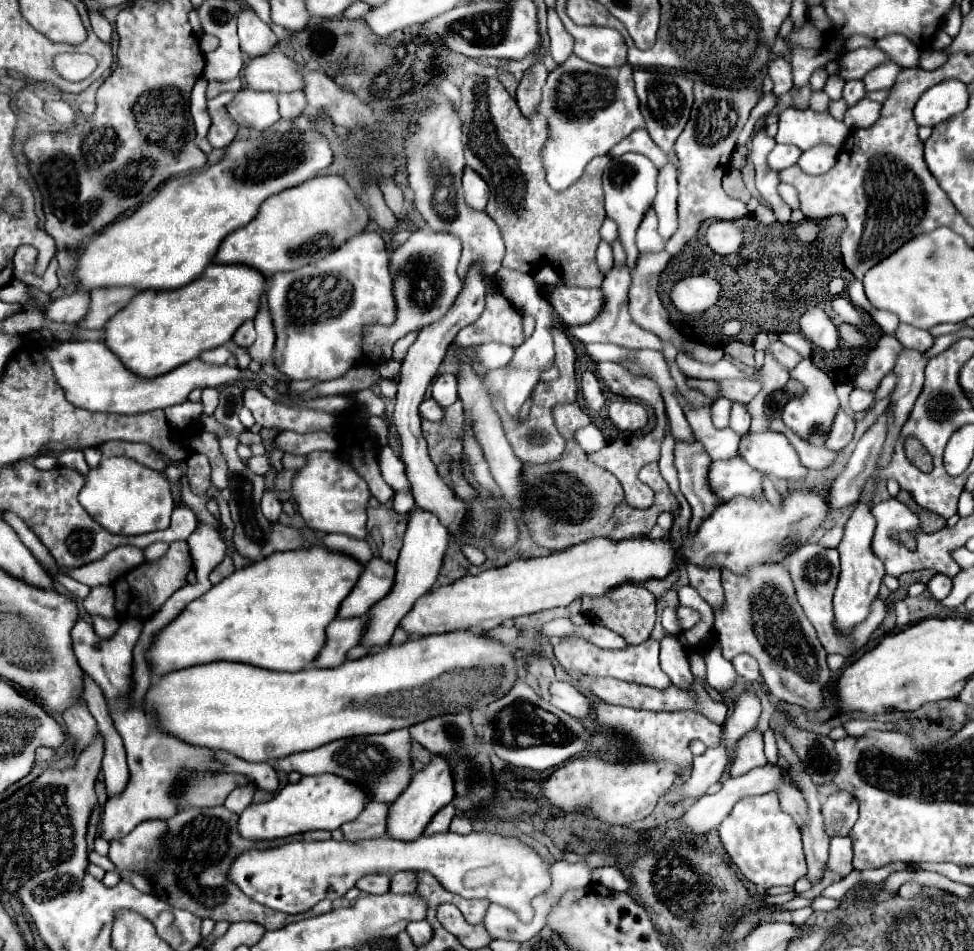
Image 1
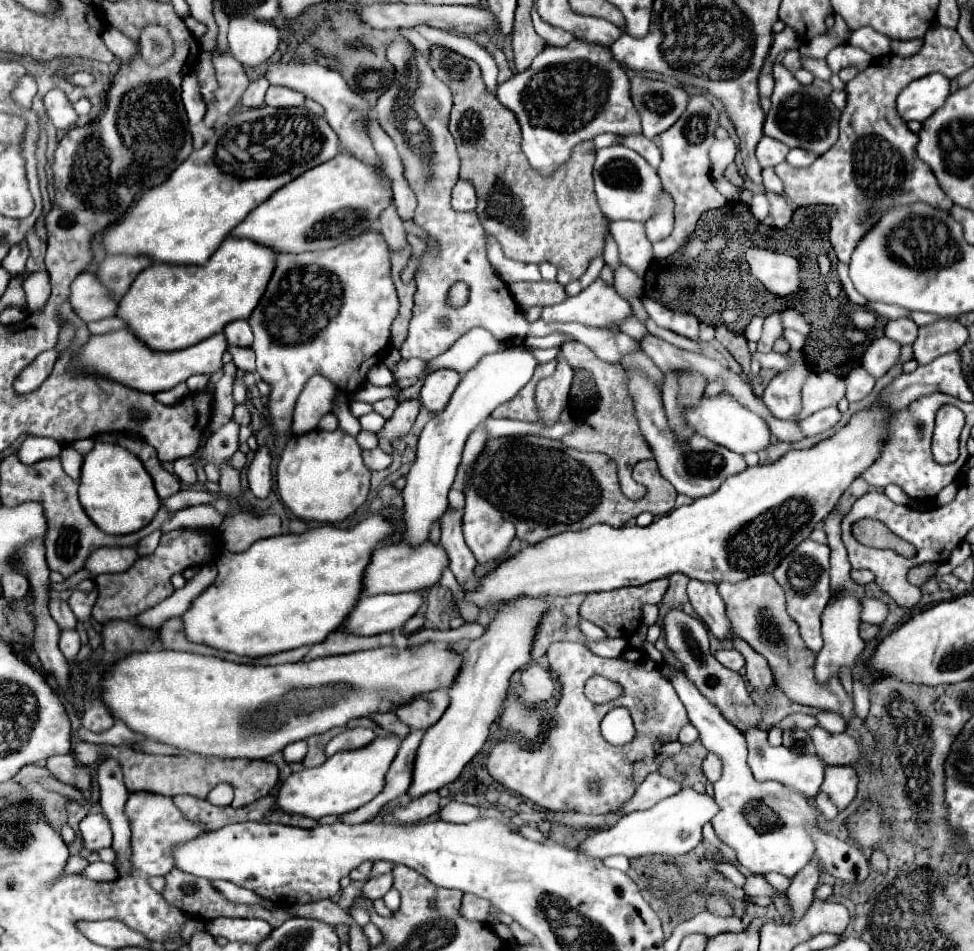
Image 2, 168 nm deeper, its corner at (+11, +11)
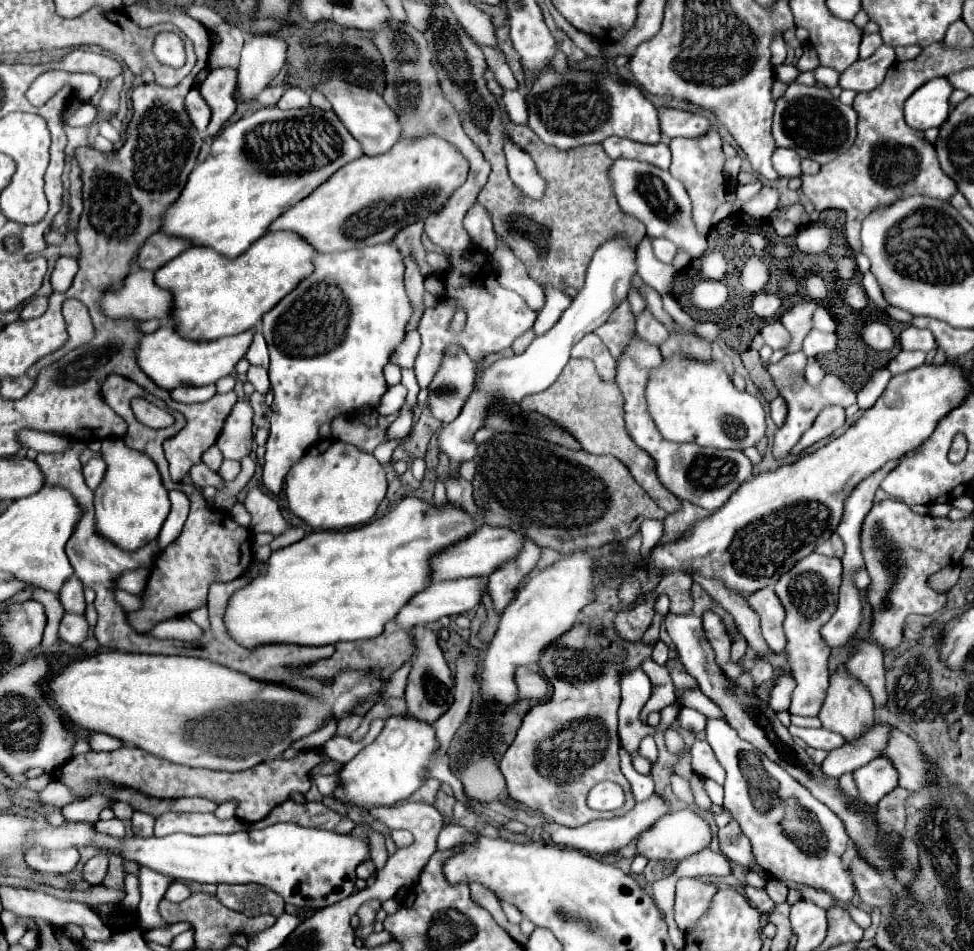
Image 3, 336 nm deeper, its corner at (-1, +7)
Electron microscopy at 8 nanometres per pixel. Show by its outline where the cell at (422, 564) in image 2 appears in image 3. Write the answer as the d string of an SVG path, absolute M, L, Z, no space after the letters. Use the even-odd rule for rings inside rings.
M485 524L473 536L457 542L453 548L447 548L445 552L441 552L441 556L433 558L433 582L469 576L489 576L503 564L515 560L521 554L525 540L527 536L523 532L513 532L511 528L493 528Z

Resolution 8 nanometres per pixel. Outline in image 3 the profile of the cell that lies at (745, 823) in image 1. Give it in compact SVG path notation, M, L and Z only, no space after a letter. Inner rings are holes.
M709 718L705 734L719 764L727 772L723 806L731 810L749 838L757 864L773 878L823 888L835 900L851 904L855 886L847 866L843 866L843 854L849 844L843 822L781 766L757 752L753 744L741 740L725 720ZM803 844L807 844L807 850Z

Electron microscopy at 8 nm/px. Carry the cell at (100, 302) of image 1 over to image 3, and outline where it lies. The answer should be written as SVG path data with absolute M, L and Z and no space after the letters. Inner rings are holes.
M155 232L153 236L149 236L149 240L139 250L137 264L143 270L155 272L161 266L165 266L169 260L179 256L183 250L187 250L189 246L191 246L191 240L187 240L187 238L177 238L177 236L171 236L165 232Z

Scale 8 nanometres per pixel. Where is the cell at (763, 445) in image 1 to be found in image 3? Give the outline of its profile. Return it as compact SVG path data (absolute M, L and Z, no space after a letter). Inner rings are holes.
M681 354L663 358L661 366L653 368L649 374L645 398L657 430L671 442L743 450L757 446L767 430L765 410L759 398L739 392L725 366L717 360L703 362Z

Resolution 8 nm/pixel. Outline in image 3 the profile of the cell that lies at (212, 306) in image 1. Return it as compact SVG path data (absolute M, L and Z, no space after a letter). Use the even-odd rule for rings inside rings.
M269 232L261 240L257 240L245 254L229 260L217 250L207 246L191 246L181 256L173 258L169 264L155 272L155 280L159 286L169 288L175 298L171 322L175 328L193 340L215 340L221 336L241 334L249 328L257 328L261 316L269 312L281 298L285 298L301 280L305 280L313 272L313 256L315 248L309 246L307 240L301 240L295 232Z

